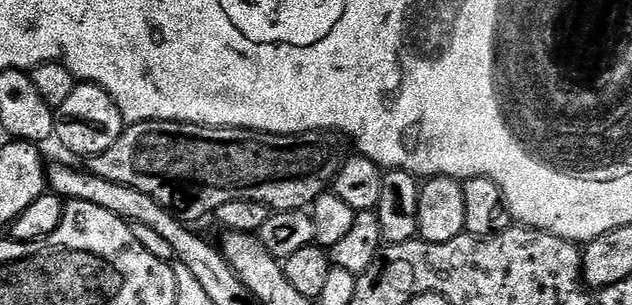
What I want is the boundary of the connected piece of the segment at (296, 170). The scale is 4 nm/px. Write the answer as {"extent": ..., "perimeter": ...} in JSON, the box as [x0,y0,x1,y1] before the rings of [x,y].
{"extent":[87,121,342,223],"perimeter":[[[143,121],[137,125],[128,125],[120,137],[106,151],[87,158],[87,172],[98,175],[102,179],[110,179],[110,183],[122,183],[126,187],[134,187],[134,191],[142,191],[142,195],[150,195],[164,209],[171,209],[174,216],[185,223],[196,223],[204,216],[215,214],[222,203],[234,203],[234,199],[246,199],[254,203],[262,203],[270,211],[281,213],[291,209],[307,210],[324,193],[333,188],[336,176],[340,171],[342,156],[340,157],[341,138],[331,131],[322,133],[305,133],[303,135],[285,135],[282,133],[253,133],[250,129],[215,129],[209,125],[191,125],[181,121]]]}

